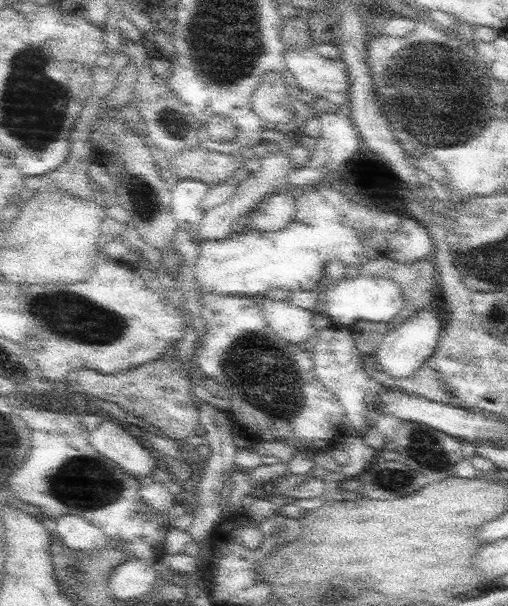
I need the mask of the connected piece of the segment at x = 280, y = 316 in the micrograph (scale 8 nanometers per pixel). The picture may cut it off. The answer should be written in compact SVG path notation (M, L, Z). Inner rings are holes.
M267 295L258 296L267 324L280 339L294 345L302 345L316 334L313 312L294 306L289 300L269 300Z

